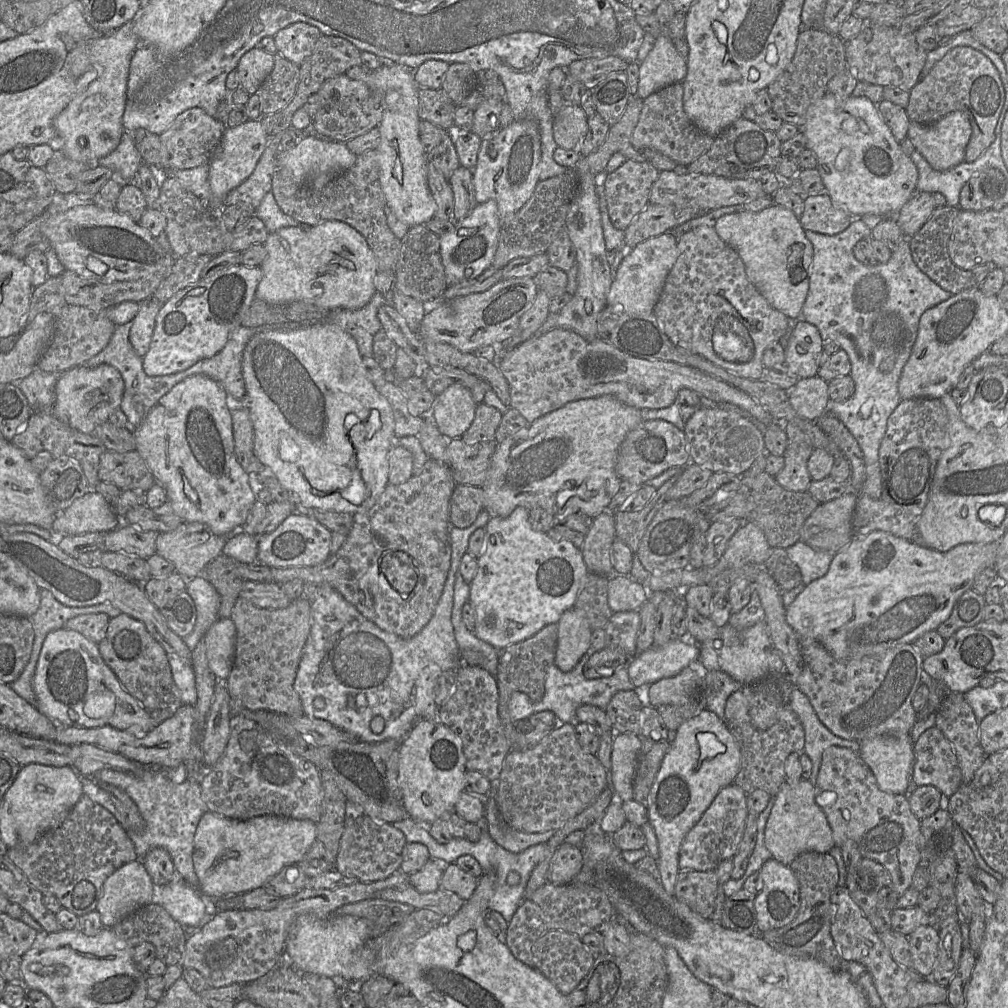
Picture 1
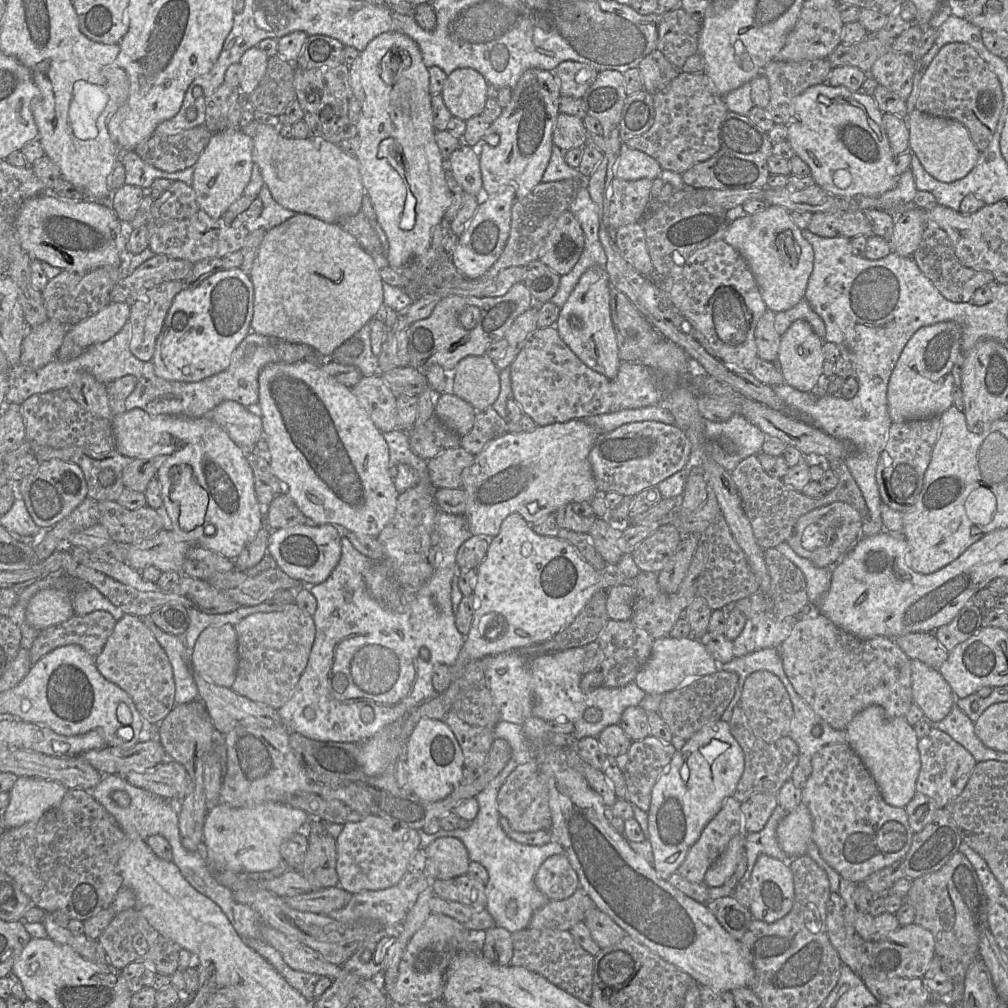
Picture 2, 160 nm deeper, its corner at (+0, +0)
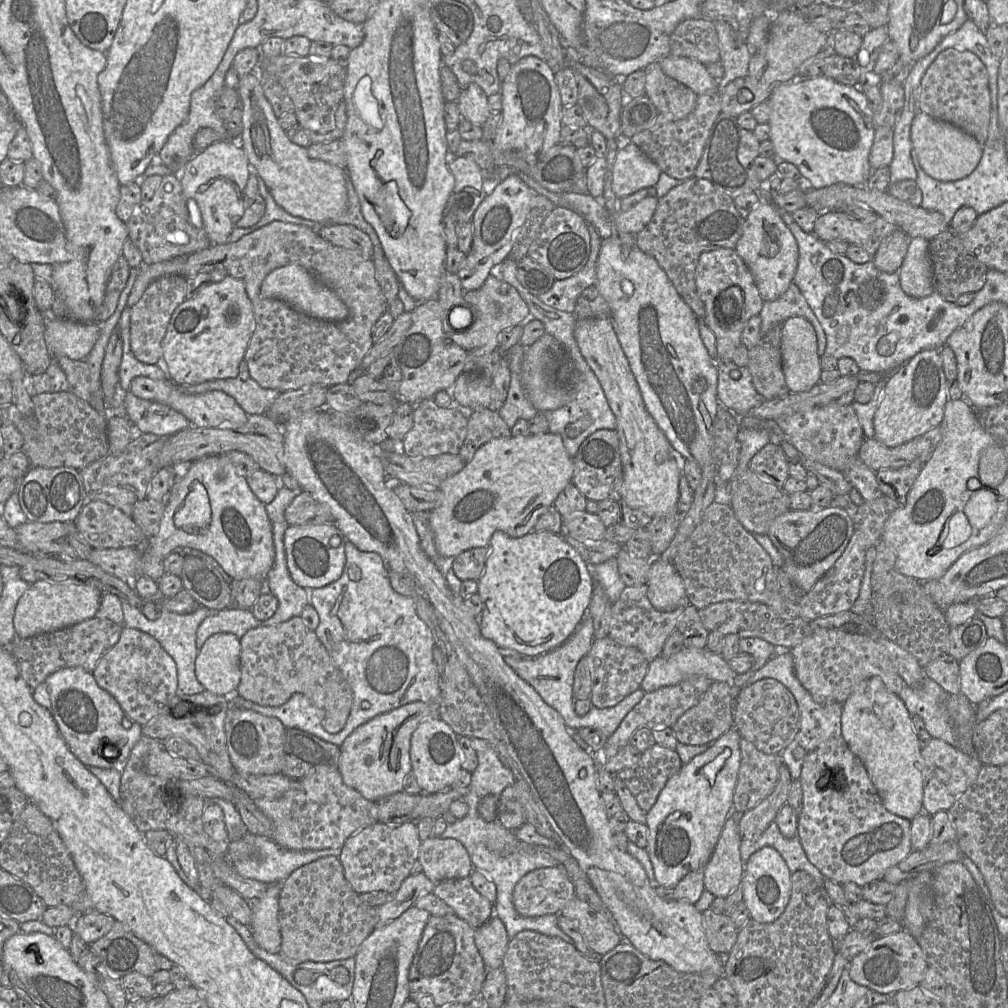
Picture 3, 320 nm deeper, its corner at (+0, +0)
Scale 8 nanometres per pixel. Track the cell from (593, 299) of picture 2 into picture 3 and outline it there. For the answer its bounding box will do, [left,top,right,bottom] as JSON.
[574,317,684,518]

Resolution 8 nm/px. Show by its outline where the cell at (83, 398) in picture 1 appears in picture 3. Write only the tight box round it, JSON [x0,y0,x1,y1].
[128,376,248,427]

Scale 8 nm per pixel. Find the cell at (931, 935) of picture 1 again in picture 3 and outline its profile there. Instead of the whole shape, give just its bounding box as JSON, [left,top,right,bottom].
[848,930,928,995]

